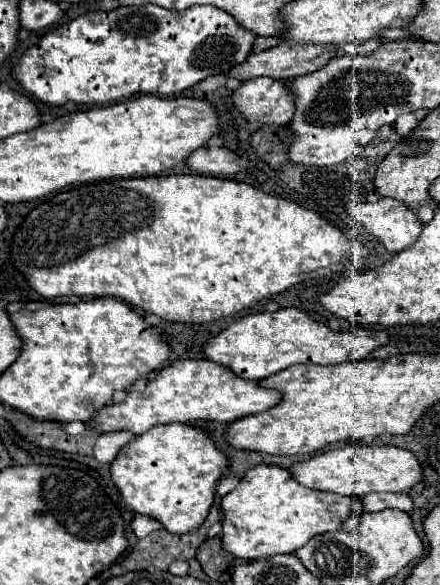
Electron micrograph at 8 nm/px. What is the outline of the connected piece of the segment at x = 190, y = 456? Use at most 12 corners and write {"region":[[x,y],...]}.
{"region":[[195,425],[127,443],[111,479],[171,533],[199,529],[229,457]]}

